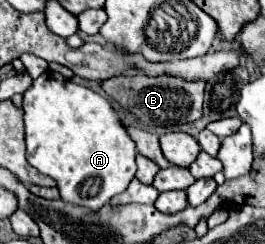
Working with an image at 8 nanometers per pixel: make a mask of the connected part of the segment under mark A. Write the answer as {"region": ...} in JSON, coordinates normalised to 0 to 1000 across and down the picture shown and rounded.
{"region":[[[174,291],[91,381],[98,652],[219,750],[234,824],[370,865],[430,799],[475,783],[513,717],[513,594],[453,504],[415,414],[226,299]]]}

